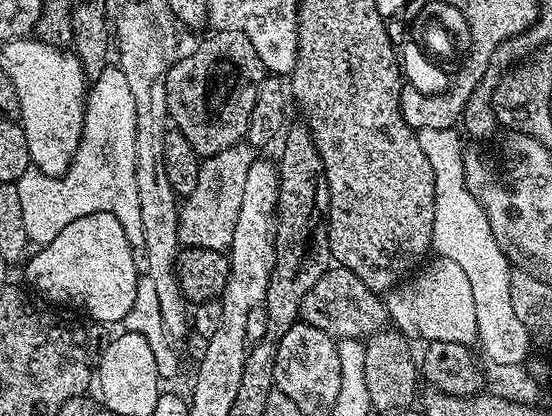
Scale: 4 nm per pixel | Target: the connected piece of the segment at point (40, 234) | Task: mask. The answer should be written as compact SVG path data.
M119 66L104 68L102 74L98 74L98 78L91 81L87 89L84 102L84 129L76 151L79 156L96 156L96 186L66 186L65 176L61 176L59 182L52 182L52 176L48 176L46 198L44 190L38 192L42 194L42 198L38 198L40 210L22 210L22 214L28 214L22 216L22 222L26 225L26 234L33 245L43 246L54 242L54 238L58 238L58 234L66 230L66 226L70 226L70 222L74 222L79 216L105 212L114 214L114 218L122 222L122 230L126 230L126 238L132 243L133 249L143 249L142 210L138 206L138 182L134 166L135 129L134 98L129 84L126 83L126 74L122 74Z

